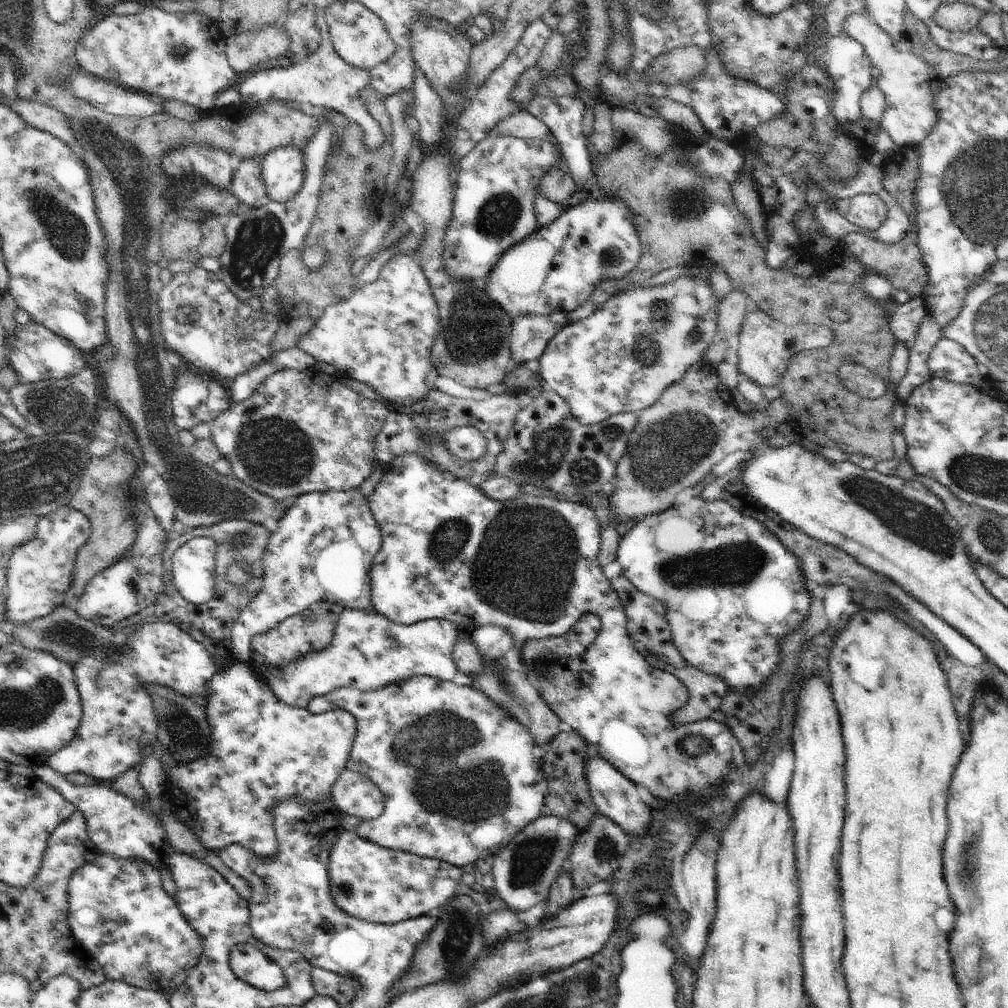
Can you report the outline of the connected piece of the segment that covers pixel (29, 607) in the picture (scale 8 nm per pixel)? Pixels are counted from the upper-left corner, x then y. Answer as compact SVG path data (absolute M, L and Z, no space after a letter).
M64 505L39 517L36 534L30 542L14 550L9 562L5 595L7 621L23 623L49 615L62 605L73 579L78 551L92 532L91 520L78 509Z

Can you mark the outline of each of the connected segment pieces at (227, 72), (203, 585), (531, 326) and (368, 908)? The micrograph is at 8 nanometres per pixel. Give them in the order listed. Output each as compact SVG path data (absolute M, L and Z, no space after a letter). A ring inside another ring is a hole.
M146 8L137 15L110 14L101 22L91 26L78 41L75 57L79 69L84 73L117 84L125 90L146 94L156 100L175 98L180 104L192 104L199 112L206 113L215 110L214 100L237 82L237 73L229 65L225 53L226 43L218 24L202 12L166 13L158 8ZM176 44L186 44L189 48L184 60L176 60L172 56Z
M210 537L193 538L174 553L171 576L186 600L204 605L213 597L216 553L217 543Z
M566 313L526 315L513 319L511 369L538 360L550 339L568 324Z
M344 830L331 850L328 876L332 900L340 910L354 918L392 925L427 915L432 908L444 907L458 893L462 873L460 867L449 862L389 849L360 838L357 833Z

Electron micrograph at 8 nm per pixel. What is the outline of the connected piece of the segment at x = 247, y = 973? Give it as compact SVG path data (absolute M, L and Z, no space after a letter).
M250 943L237 944L230 950L229 968L239 982L263 991L273 992L286 984L283 968Z

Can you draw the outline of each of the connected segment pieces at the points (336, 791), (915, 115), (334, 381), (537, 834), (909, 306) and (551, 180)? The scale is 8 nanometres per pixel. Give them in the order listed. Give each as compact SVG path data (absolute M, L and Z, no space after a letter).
M348 768L336 779L331 798L348 816L368 820L380 817L386 803L382 791L370 778Z
M866 14L849 16L845 22L845 32L860 41L868 53L872 66L881 70L879 87L886 97L886 110L882 117L884 130L892 137L900 151L918 145L936 124L937 111L932 103L936 93L943 86L944 78L936 75L933 67L926 65L921 58L907 49L896 48L890 35Z
M316 366L310 367L305 371L294 369L286 369L272 376L269 376L257 389L250 398L244 402L234 404L228 410L225 410L218 418L212 421L211 441L214 446L218 447L220 454L224 457L231 466L232 476L240 479L244 484L252 487L254 490L268 495L277 501L284 502L290 497L299 497L303 494L311 492L324 492L329 490L348 490L354 487L359 487L373 472L375 468L376 455L375 440L378 433L381 431L385 418L389 413L389 406L380 402L366 399L362 395L357 394L351 388L348 388L340 383L340 376L327 375L320 371Z
M540 815L494 855L495 890L508 909L518 913L536 906L549 896L553 880L568 866L576 837L581 830L568 819Z
M922 296L899 305L889 322L895 340L910 346L915 341L919 326L926 315L926 301Z
M564 166L552 167L543 177L539 186L539 194L544 198L554 201L561 206L567 204L568 200L576 190L575 180L572 173Z

